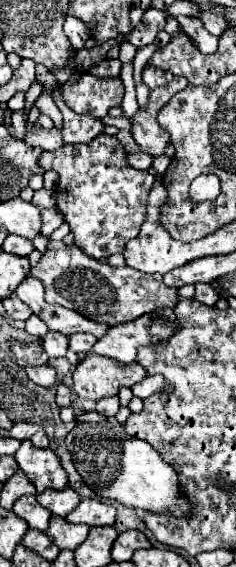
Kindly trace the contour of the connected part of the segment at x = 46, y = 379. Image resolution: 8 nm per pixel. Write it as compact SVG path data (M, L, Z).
M44 364L44 366L28 366L26 374L28 374L28 378L32 382L36 382L36 384L40 384L44 388L54 386L54 382L56 382L56 370L52 366L48 366L48 364Z

